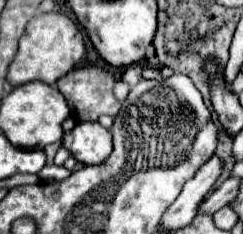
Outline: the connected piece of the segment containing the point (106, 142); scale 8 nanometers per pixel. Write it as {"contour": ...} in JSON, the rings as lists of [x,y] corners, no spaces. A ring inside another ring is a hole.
{"contour":[[[80,121],[64,135],[62,145],[82,165],[100,165],[112,153],[112,133],[96,121]]]}

